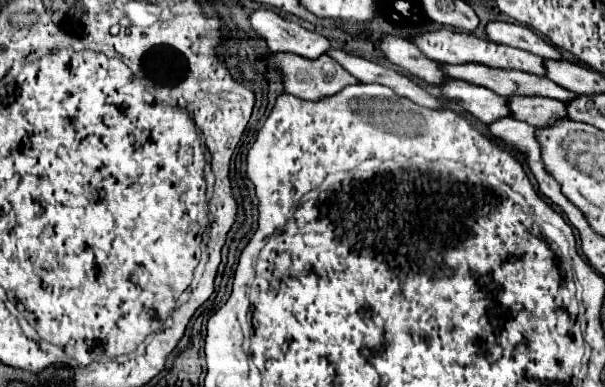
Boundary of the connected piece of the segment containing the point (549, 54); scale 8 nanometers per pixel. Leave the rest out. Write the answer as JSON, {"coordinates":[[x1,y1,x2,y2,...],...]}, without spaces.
{"coordinates":[[490,22,486,26,486,32,488,32,488,38,494,40,496,44,520,48,546,60,562,60,562,54,556,46,552,46,550,42,546,42,542,36,538,36,526,26,508,24,508,22]]}

